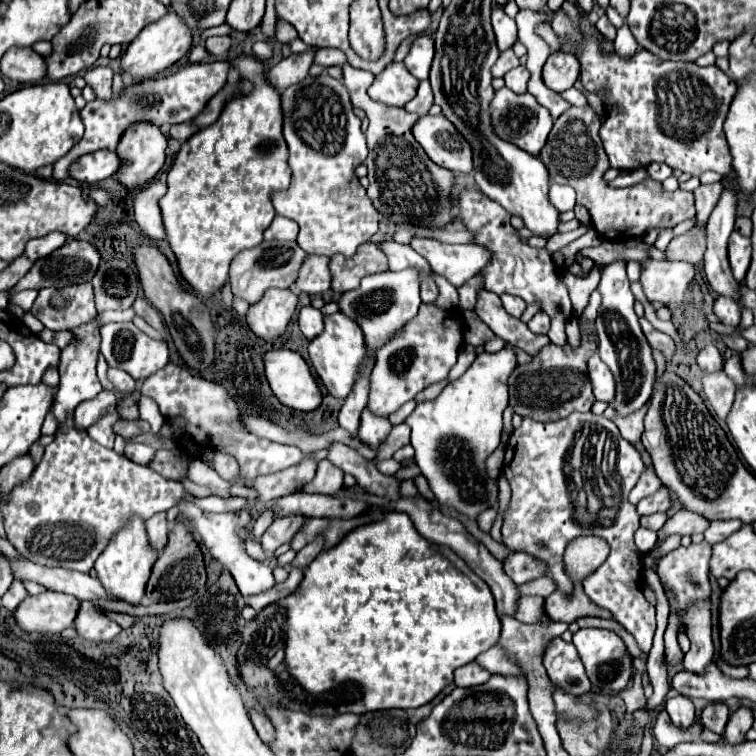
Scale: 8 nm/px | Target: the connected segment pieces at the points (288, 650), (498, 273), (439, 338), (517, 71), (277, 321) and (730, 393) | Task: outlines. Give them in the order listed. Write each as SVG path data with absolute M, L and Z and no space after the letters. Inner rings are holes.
M390 512L382 520L364 524L356 530L352 530L340 544L330 548L328 552L320 552L316 560L310 562L310 566L304 572L304 578L294 594L288 598L264 606L250 622L246 622L242 630L242 644L236 654L238 662L238 674L244 680L244 684L256 694L262 708L278 706L284 710L300 710L304 714L312 716L336 716L336 714L366 714L376 710L390 710L390 708L418 708L422 704L428 704L434 696L438 696L448 684L454 680L454 670L472 662L478 654L486 652L488 646L494 646L500 638L500 618L494 608L494 596L486 582L482 582L462 558L458 558L450 548L436 546L428 540L424 540L408 514L404 512ZM284 666L288 676L294 680L296 686L276 686L276 668Z
M466 190L460 194L458 204L462 208L462 222L468 230L476 232L474 242L486 246L488 250L492 250L492 258L488 262L488 266L482 268L482 276L484 276L484 288L496 294L508 292L514 296L520 296L526 304L538 304L542 312L546 312L552 320L552 328L548 332L548 338L556 344L556 346L564 346L566 344L566 322L572 316L572 302L568 296L566 286L560 282L560 274L562 270L556 270L556 264L552 260L552 256L542 248L530 248L528 244L520 242L520 236L516 234L516 230L510 226L510 214L498 204L492 202L486 194L480 194L480 190Z
M422 304L416 318L412 318L404 330L376 354L376 364L370 374L368 410L382 418L388 418L408 400L414 400L418 392L448 376L456 364L458 350L462 346L464 322L460 310L438 310L434 304Z
M516 66L516 68L512 68L512 70L504 76L506 86L512 88L512 92L516 92L516 94L524 94L524 92L526 92L526 82L528 82L528 78L530 78L530 72L528 72L524 66Z
M272 288L268 290L260 302L252 304L246 320L250 330L266 342L276 342L288 328L290 318L296 310L298 296L292 290Z
M724 372L704 374L702 386L704 386L704 394L710 400L712 408L716 410L716 414L722 420L726 420L728 414L730 414L730 410L732 410L734 394L736 394L736 388L734 388L732 380Z

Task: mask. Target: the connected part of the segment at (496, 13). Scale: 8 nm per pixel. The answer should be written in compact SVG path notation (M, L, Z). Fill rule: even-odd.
M502 6L492 8L492 28L500 52L508 50L516 42L516 22L502 10Z

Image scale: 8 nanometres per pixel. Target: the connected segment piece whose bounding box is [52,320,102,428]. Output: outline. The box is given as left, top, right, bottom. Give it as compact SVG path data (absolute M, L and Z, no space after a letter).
M96 320L90 324L84 324L76 330L72 330L74 334L78 334L80 338L76 338L74 342L70 342L64 350L62 350L62 358L60 358L60 384L56 388L54 394L54 402L52 402L52 414L58 420L58 428L64 426L64 422L68 420L68 416L76 410L76 406L84 400L92 400L102 392L102 384L98 382L96 376L96 358L98 358L98 348L100 348L100 336L98 336L98 328L96 328Z

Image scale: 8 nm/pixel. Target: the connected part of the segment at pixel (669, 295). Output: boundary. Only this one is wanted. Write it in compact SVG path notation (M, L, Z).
M642 260L640 284L650 302L666 304L674 316L680 316L680 304L688 298L694 282L694 266L688 262L658 262Z

